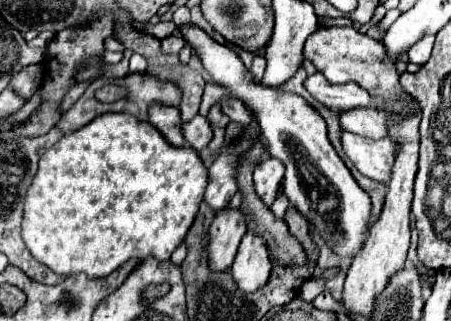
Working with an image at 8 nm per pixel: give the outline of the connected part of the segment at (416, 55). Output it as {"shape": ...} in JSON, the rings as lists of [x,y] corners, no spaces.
{"shape":[[[434,36],[420,38],[420,40],[408,50],[408,60],[414,62],[414,64],[424,64],[424,62],[430,58],[432,44],[434,44]]]}

